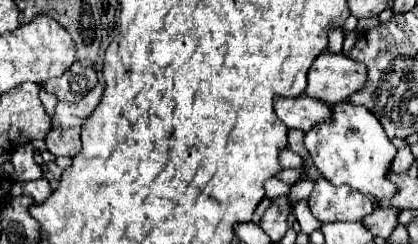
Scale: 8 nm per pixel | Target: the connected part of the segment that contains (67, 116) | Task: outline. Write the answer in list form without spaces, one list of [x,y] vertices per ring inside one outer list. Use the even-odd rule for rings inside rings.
[[[97,84],[77,104],[57,102],[57,110],[55,110],[55,116],[53,116],[51,132],[45,138],[47,150],[51,154],[73,158],[81,150],[81,140],[79,140],[81,126],[89,118],[89,114],[97,108],[101,96],[103,96],[103,84]]]

